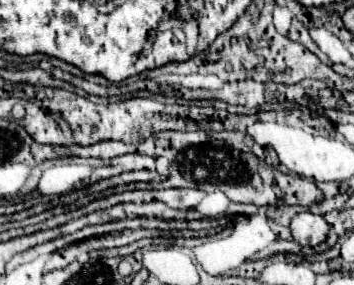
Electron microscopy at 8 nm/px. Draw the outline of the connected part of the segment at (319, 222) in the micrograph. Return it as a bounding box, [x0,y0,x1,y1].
[289,211,329,247]

